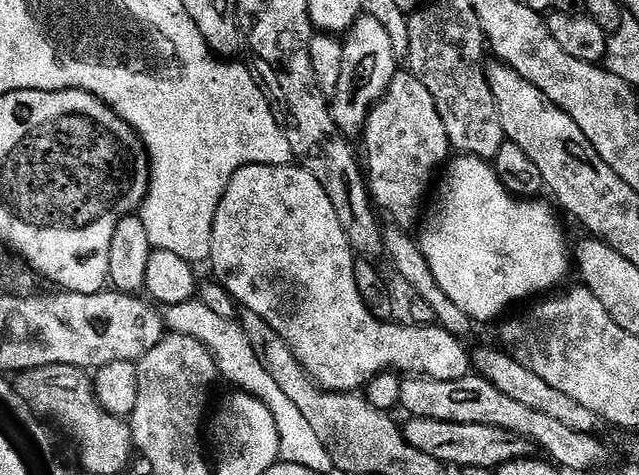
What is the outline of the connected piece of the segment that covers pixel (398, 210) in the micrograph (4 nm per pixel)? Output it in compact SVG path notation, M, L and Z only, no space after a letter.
M399 77L389 94L370 112L367 122L367 182L376 206L401 223L413 223L417 219L417 206L424 201L429 186L431 191L435 176L451 159L449 127L439 100L429 92L424 78Z

